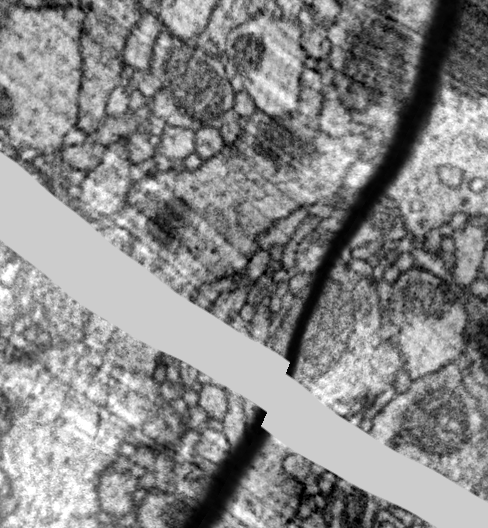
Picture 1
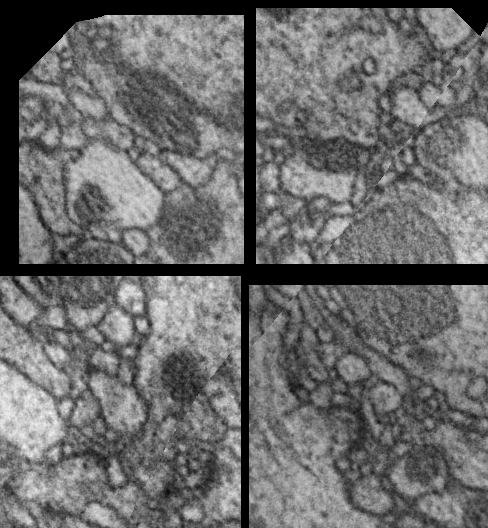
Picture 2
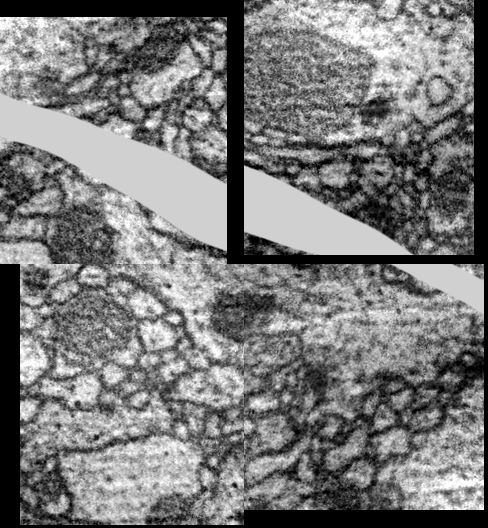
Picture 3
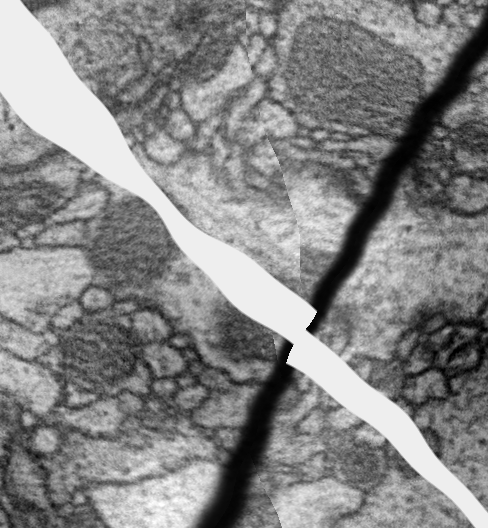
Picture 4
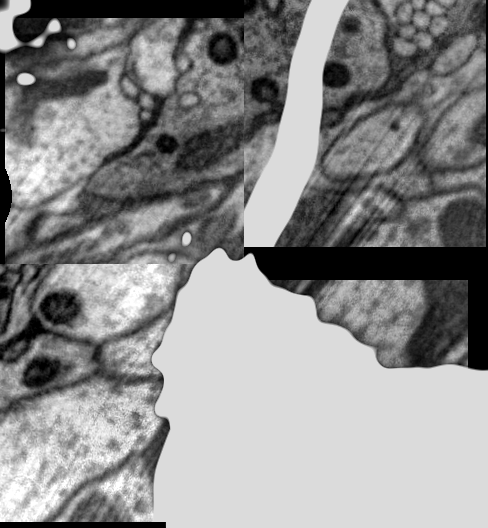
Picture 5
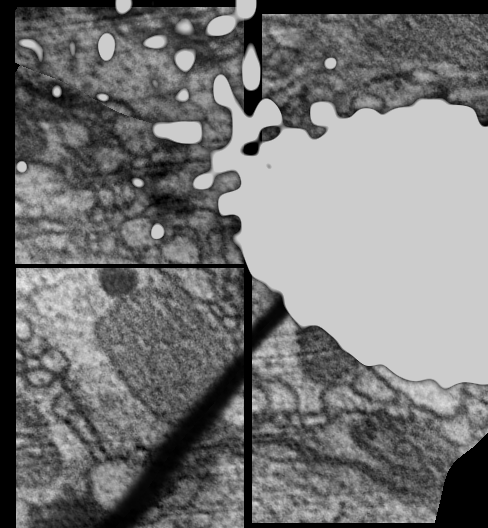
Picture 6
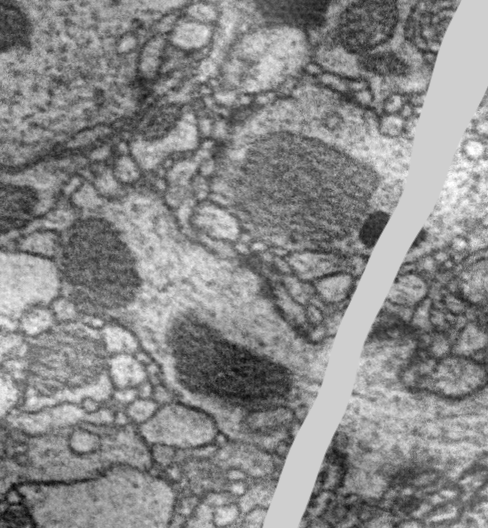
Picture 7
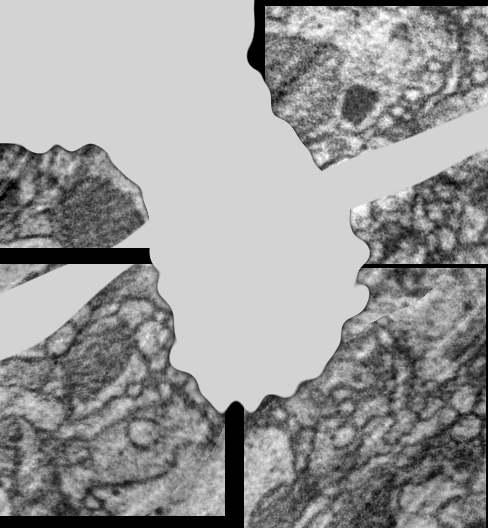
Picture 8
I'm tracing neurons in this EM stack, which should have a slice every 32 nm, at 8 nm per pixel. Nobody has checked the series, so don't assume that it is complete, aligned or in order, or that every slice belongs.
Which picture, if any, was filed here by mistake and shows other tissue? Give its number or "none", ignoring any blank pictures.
5

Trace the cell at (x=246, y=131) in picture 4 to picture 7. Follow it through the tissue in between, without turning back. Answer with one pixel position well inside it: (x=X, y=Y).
(x=200, y=186)

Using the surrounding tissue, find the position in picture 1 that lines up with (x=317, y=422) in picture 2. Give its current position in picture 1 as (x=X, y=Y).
(x=147, y=401)

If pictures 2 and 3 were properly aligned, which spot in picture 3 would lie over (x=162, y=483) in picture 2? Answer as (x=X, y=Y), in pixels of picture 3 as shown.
(x=289, y=430)

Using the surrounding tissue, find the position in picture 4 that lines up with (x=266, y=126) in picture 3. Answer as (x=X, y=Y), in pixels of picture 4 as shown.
(x=323, y=120)

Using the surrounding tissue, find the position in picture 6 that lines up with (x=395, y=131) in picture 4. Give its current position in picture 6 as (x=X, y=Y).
(x=171, y=286)

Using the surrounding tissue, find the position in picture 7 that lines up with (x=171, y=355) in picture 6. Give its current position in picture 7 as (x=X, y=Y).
(x=301, y=191)

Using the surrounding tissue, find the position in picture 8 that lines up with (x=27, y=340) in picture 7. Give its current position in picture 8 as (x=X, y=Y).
(x=58, y=360)

